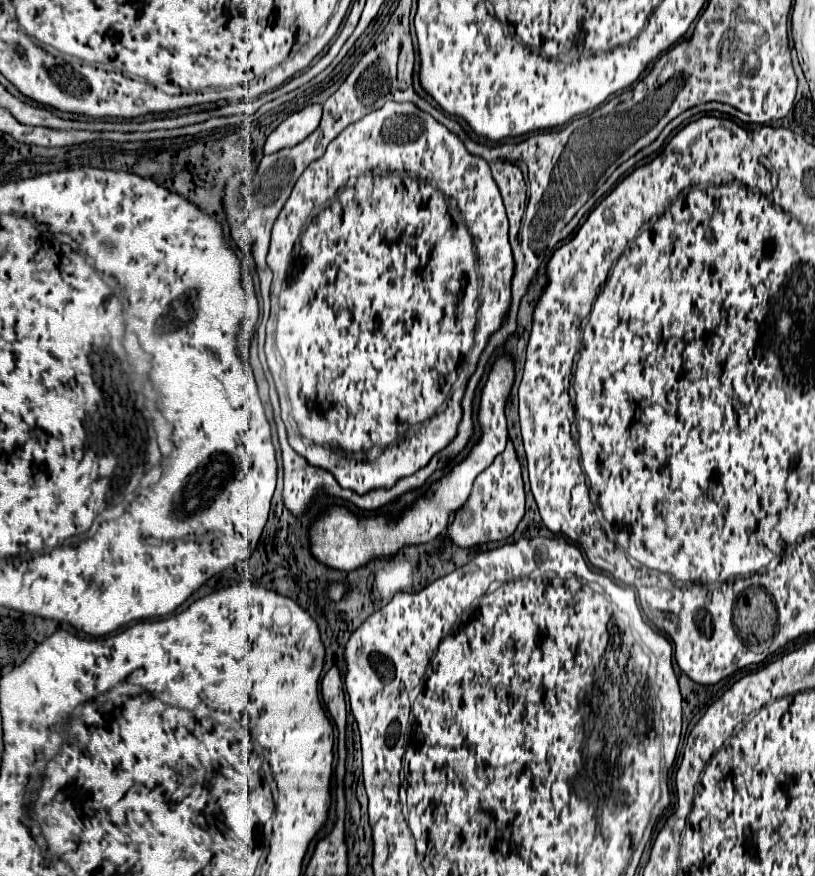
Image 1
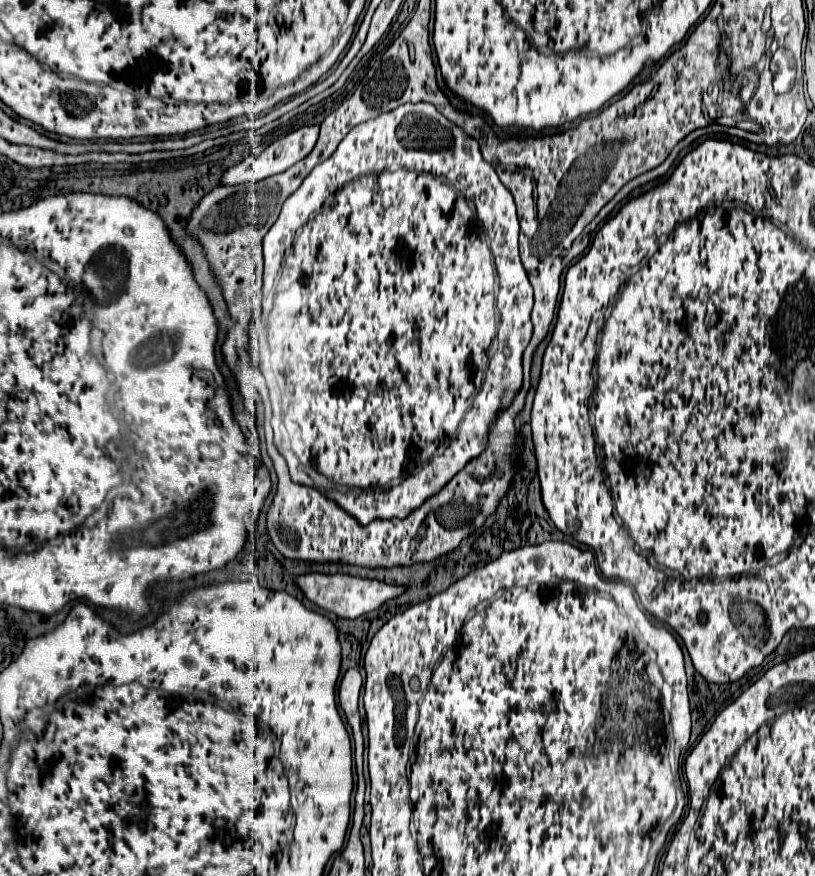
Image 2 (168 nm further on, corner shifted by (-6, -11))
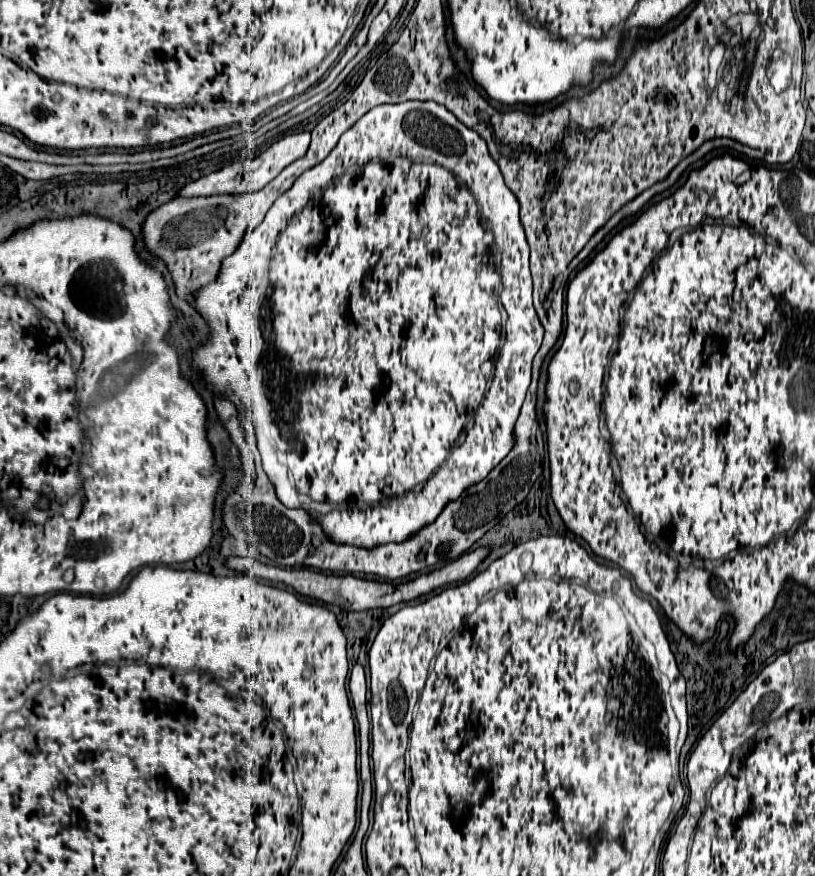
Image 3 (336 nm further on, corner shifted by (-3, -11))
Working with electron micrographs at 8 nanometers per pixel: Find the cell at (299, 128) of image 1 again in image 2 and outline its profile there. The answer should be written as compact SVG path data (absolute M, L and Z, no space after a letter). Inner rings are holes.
M305 125L277 141L273 141L253 163L249 159L225 171L221 183L237 185L237 183L259 183L265 177L275 173L283 173L303 157L311 153L319 137L319 125Z

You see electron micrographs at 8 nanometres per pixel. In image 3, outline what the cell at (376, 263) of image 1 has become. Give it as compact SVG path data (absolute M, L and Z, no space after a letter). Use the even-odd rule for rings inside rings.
M404 101L394 105L378 105L370 109L362 119L358 119L340 137L338 145L330 151L330 155L322 163L304 171L294 181L294 185L282 197L276 199L276 203L266 213L266 219L246 233L246 237L242 239L234 255L228 255L222 261L222 271L218 273L218 279L214 283L202 285L192 293L194 301L202 301L200 311L204 313L204 287L210 287L210 321L208 321L210 343L202 343L190 351L190 365L203 377L212 393L216 387L216 395L232 401L238 409L242 403L240 375L244 367L236 353L234 341L236 341L236 335L240 335L240 329L244 327L232 327L232 323L240 321L242 317L238 313L240 307L244 305L240 301L242 293L248 293L252 303L260 302L262 319L270 319L272 329L270 329L270 339L266 335L266 353L270 353L270 361L274 361L274 369L270 369L270 377L262 377L262 385L250 385L252 403L244 403L244 405L254 407L256 423L264 421L264 429L262 429L264 435L270 435L270 417L272 417L272 425L274 425L272 437L278 449L286 453L286 461L284 459L264 461L264 471L274 485L276 497L290 509L298 509L298 507L306 509L310 519L314 519L326 531L326 535L334 539L334 543L346 543L346 545L364 547L364 549L374 549L386 543L404 543L406 539L410 539L410 535L418 533L418 529L426 527L426 523L434 523L434 519L442 513L442 507L458 499L462 491L466 491L466 487L480 483L514 447L514 423L520 415L520 407L524 403L524 397L532 379L532 359L538 353L544 337L544 327L532 305L532 277L528 269L530 247L518 217L518 209L520 209L518 199L506 187L498 163L488 153L486 141L476 131L460 123L446 107L434 101ZM494 243L502 251L502 275L496 269L496 265L490 263L490 257L492 257L490 245ZM498 301L502 301L504 309L508 311L504 345L502 345L502 313L500 313ZM280 353L292 363L296 373L296 385L280 385Z

